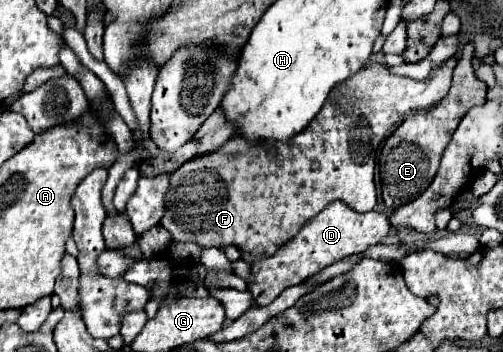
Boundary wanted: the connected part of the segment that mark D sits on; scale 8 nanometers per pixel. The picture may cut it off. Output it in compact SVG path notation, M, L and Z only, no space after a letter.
M341 200L327 204L315 218L307 220L301 226L301 230L297 232L297 236L293 236L289 242L285 242L273 256L253 264L253 276L249 282L249 290L251 290L257 306L265 306L265 304L273 302L275 296L279 296L279 292L283 292L287 286L301 284L307 276L317 274L325 266L341 260L345 256L359 254L365 248L383 242L389 228L391 228L391 224L383 212L371 210L371 212L361 214L361 212L355 212L353 208L349 208Z

